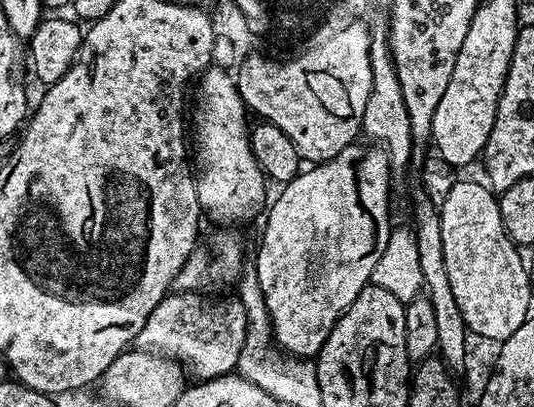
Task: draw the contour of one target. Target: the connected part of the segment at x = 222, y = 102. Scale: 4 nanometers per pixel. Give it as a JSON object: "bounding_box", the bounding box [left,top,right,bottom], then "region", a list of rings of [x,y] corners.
{"bounding_box":[192,65,268,223],"region":[[[211,65],[202,72],[197,80],[198,104],[192,107],[192,147],[198,150],[196,155],[196,182],[198,184],[198,205],[218,223],[238,223],[241,219],[250,219],[258,211],[262,202],[267,202],[265,191],[268,188],[267,180],[262,174],[262,166],[250,148],[248,134],[248,108],[242,102],[238,85],[233,74],[230,75],[222,67]]]}

